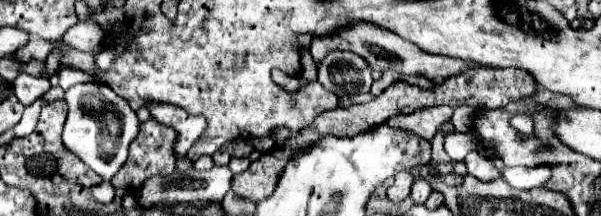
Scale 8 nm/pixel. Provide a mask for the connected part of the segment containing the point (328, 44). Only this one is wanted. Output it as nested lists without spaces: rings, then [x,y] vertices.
[[[354,23],[348,27],[348,31],[342,31],[336,37],[324,37],[324,39],[314,39],[312,47],[310,47],[310,55],[314,57],[314,61],[318,63],[320,59],[324,59],[330,51],[352,51],[360,57],[366,59],[366,63],[374,69],[374,71],[398,71],[404,75],[422,75],[426,79],[430,79],[434,85],[436,83],[444,83],[444,79],[450,79],[452,75],[462,75],[464,71],[468,71],[474,63],[462,61],[462,59],[454,59],[454,57],[442,57],[442,55],[430,55],[420,51],[418,47],[414,47],[410,41],[394,35],[388,29],[370,25],[370,23]]]

